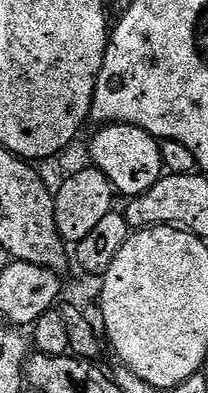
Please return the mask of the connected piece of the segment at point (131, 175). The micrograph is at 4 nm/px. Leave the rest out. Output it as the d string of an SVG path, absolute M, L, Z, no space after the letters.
M112 122L98 127L91 138L90 165L104 174L120 195L127 194L133 199L139 194L149 192L153 184L163 177L163 161L159 151L160 139L136 126Z

